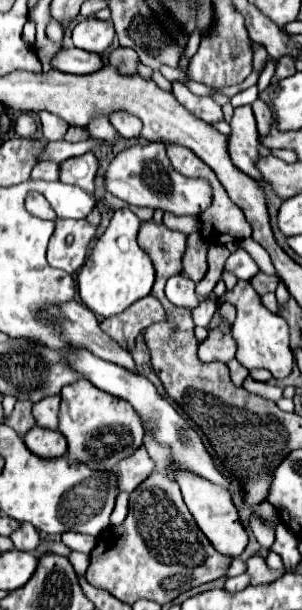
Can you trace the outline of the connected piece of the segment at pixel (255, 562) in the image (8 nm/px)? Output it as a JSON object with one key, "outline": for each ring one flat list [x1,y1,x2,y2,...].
{"outline":[[252,556,252,558,246,562,246,574,250,576,250,586,258,586,258,584,272,582,272,580,276,580,278,576,282,576,284,572,286,572,285,567,280,570,270,570,260,556]]}

